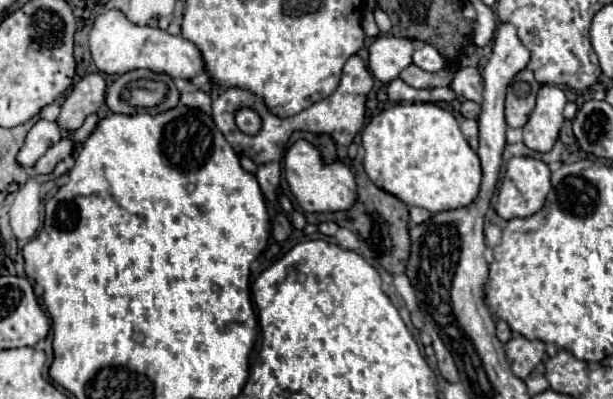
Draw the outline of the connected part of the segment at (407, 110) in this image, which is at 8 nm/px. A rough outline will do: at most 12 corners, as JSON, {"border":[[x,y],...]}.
{"border":[[435,103],[363,129],[369,179],[431,213],[467,207],[477,153]]}

